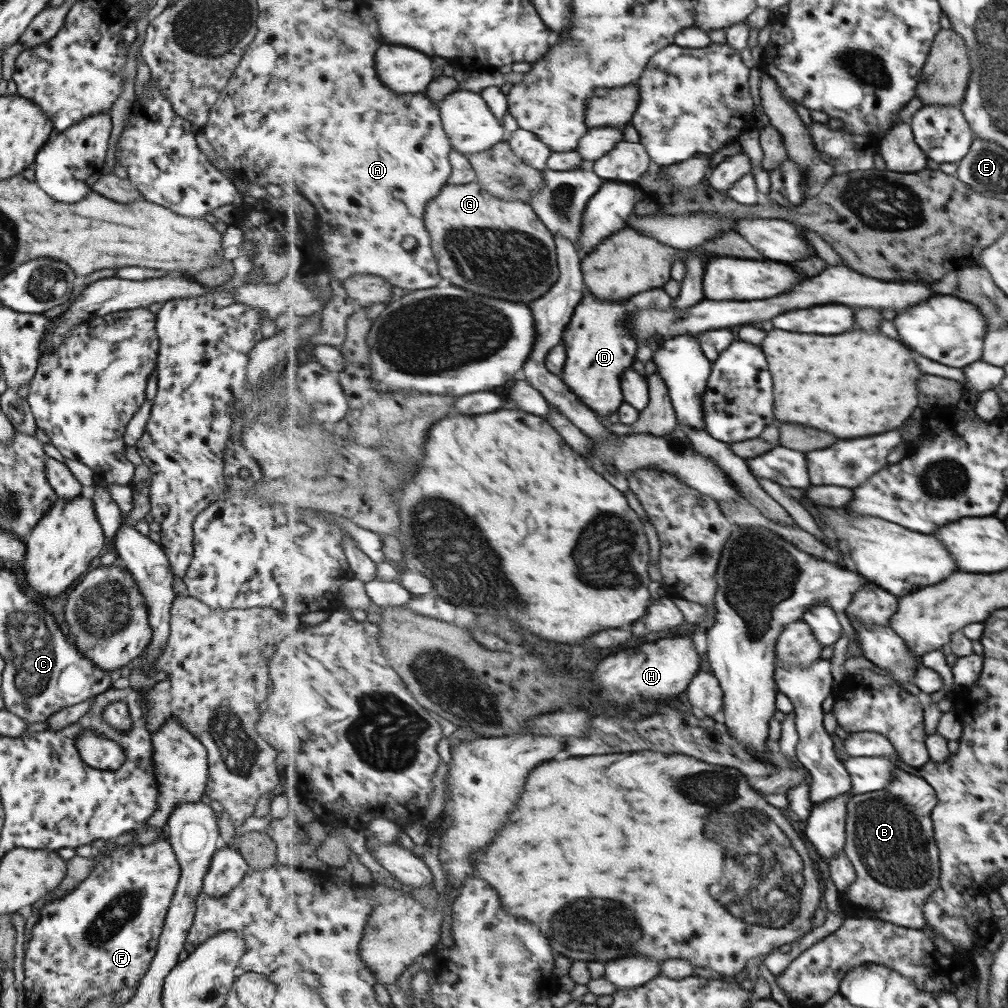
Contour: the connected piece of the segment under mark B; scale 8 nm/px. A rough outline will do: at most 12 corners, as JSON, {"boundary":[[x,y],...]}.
{"boundary":[[898,770],[848,804],[841,914],[773,951],[776,980],[847,916],[924,929],[941,888],[938,793]]}

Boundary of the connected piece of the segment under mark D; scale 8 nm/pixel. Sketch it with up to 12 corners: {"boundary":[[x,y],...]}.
{"boundary":[[586,292],[563,334],[563,380],[606,417],[639,341],[627,306]]}

